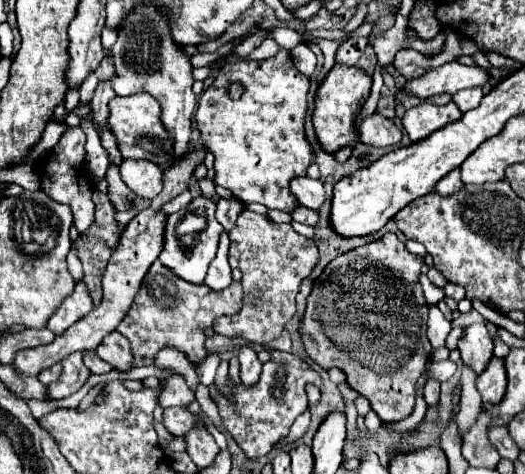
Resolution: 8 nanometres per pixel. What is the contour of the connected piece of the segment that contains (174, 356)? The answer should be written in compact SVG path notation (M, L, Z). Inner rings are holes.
M166 346L166 350L158 350L156 358L154 358L154 366L160 370L172 368L178 374L184 376L184 380L188 382L188 386L194 390L198 384L198 376L194 372L194 364L186 358L186 354L180 354L180 350L170 350L170 346Z

